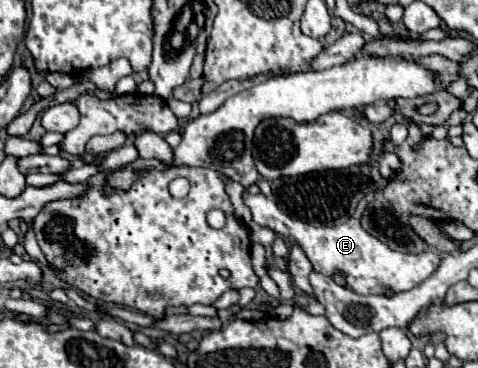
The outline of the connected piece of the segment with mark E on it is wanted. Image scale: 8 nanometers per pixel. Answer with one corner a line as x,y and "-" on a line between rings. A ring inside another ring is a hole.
245,191
243,201
251,209
255,223
273,229
281,237
287,237
289,243
301,245
313,265
313,271
321,271
323,275
333,275
333,273
341,271
347,279
347,287
361,295
383,293
385,289
393,289
397,293
409,291
415,285
419,285
421,281
425,281
437,269
437,259
441,259
431,249
421,255
405,255
399,251
389,251
389,247
385,247
385,243
381,243
379,239
373,239
373,235
363,231
359,219
355,219
355,217
351,217
343,225
313,227
311,223
287,217
271,199
267,199
261,193
251,195
249,191

